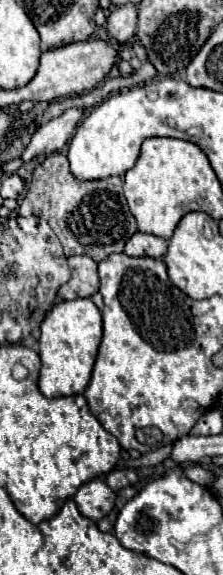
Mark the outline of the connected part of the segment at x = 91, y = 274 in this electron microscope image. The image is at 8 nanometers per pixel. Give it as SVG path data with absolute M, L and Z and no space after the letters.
M71 256L69 258L71 280L59 288L59 296L63 300L75 300L81 296L93 296L99 292L99 274L97 264L87 256Z

